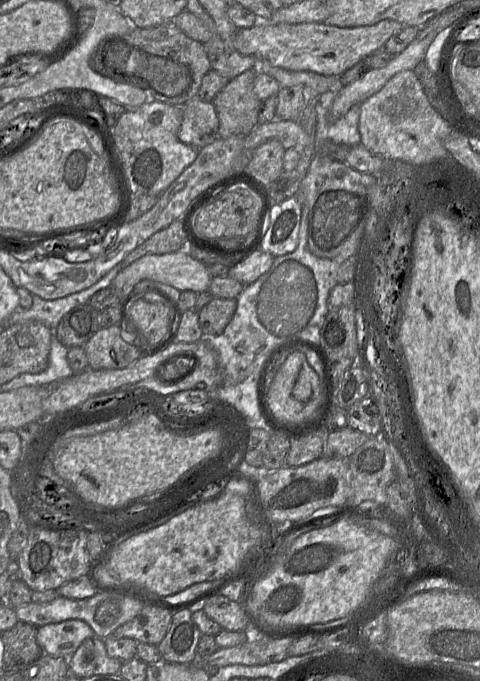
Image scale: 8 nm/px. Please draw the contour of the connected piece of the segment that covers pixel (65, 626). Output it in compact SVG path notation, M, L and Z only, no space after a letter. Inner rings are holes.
M65 620L37 627L36 641L44 654L68 659L86 638L92 636L95 635L86 622Z

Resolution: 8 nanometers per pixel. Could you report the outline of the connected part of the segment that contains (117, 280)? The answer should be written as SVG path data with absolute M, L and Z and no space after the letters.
M187 248L161 255L147 254L130 264L128 267L122 268L114 278L112 287L116 290L120 299L118 305L132 294L135 286L142 280L163 283L181 292L189 290L196 293L202 293L209 290L212 277L206 265L192 258Z

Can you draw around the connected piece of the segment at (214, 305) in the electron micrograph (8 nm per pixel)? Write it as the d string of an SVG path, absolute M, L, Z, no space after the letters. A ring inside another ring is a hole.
M213 298L199 312L199 325L204 335L220 335L232 320L236 299Z

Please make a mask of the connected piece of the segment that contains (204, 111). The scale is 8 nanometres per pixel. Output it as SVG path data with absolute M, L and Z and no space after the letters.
M196 96L181 107L183 121L178 133L181 142L201 149L218 138L219 118L212 101Z

